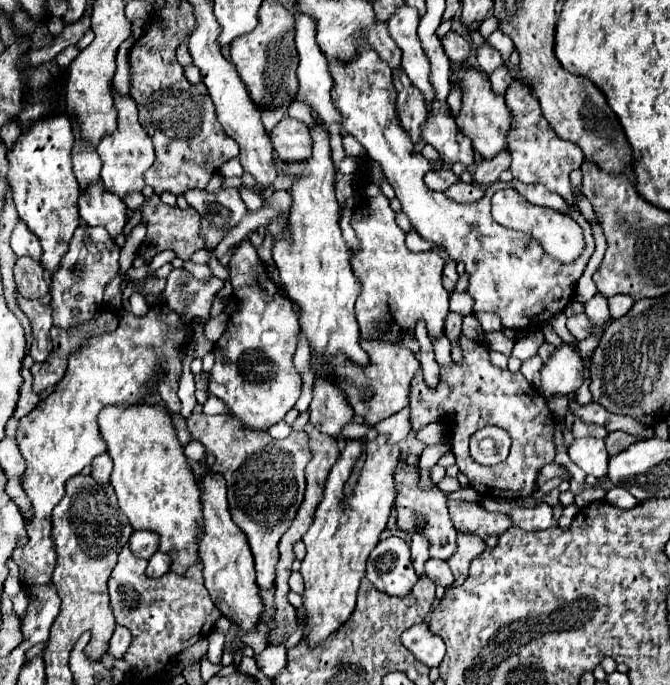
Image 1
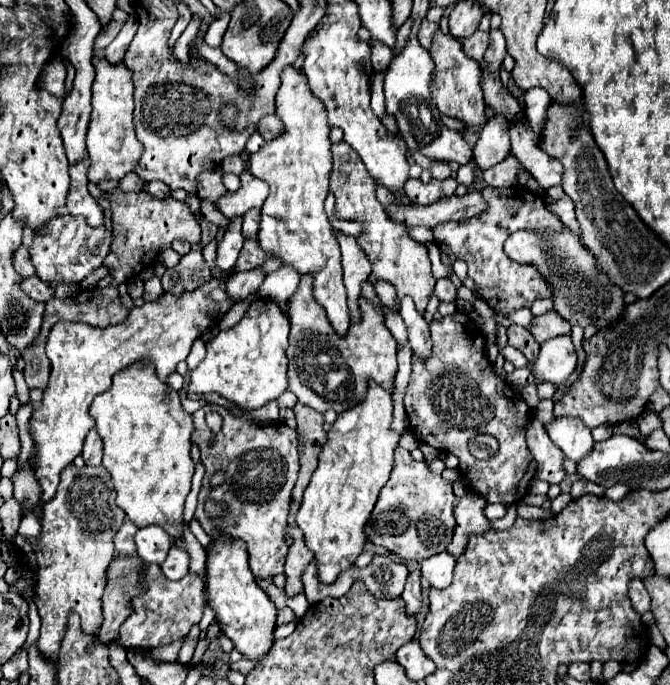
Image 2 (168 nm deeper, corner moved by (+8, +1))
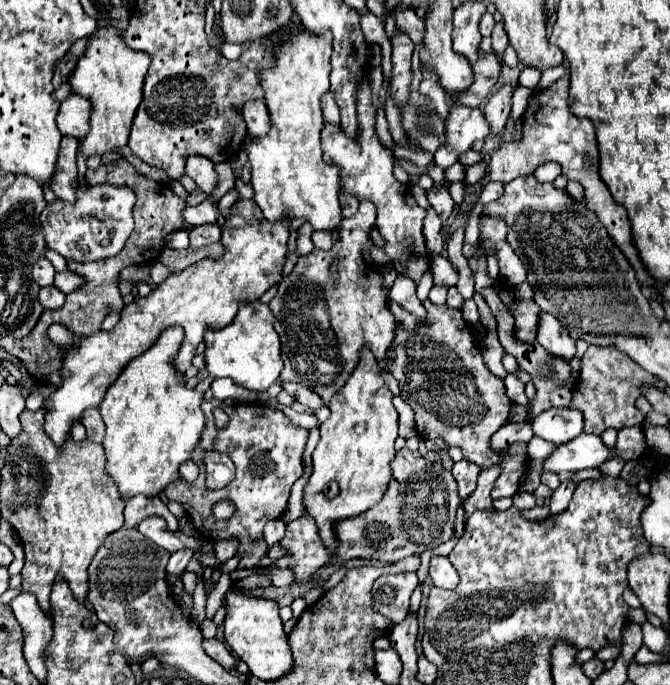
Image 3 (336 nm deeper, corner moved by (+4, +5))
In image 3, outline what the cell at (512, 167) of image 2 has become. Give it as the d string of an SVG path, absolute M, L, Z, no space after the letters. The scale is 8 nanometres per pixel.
M562 77L542 91L532 91L532 97L528 99L526 111L522 115L524 139L520 143L514 143L514 141L502 143L502 147L498 147L490 155L490 161L488 161L490 181L498 181L498 183L506 185L516 177L534 173L542 163L554 161L554 163L562 165L562 175L566 179L572 179L572 181L578 181L584 185L584 189L586 189L584 201L586 201L588 209L598 215L602 225L608 229L610 237L616 241L616 245L622 249L622 253L632 263L638 281L644 283L648 279L648 273L640 263L636 247L632 245L626 209L620 207L618 203L614 203L608 187L604 185L604 181L598 175L598 143L596 143L594 125L588 119L578 119L570 113L570 109L568 109L568 87L570 87L570 79Z

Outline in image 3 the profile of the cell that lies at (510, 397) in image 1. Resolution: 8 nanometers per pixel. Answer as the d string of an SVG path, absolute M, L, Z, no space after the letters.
M386 301L386 305L398 327L394 329L392 341L394 357L386 357L384 367L398 379L400 397L414 409L418 433L424 439L442 437L446 445L460 447L464 459L474 461L482 469L500 465L502 475L494 483L492 497L514 497L528 465L526 443L514 443L500 453L490 449L490 437L508 423L512 401L504 393L504 381L486 367L470 325L462 319L458 309L448 305L424 301L424 321L412 317L394 301Z

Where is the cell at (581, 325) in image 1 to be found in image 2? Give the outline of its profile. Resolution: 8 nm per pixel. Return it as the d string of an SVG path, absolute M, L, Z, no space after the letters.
M550 311L550 313L544 313L540 317L534 317L534 325L530 327L530 333L536 337L538 343L542 343L550 337L570 335L570 329L572 329L572 325L568 319L564 319L556 311Z

